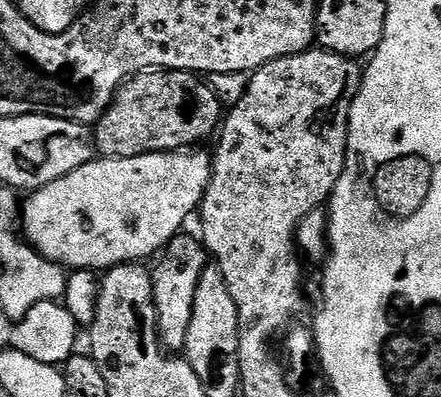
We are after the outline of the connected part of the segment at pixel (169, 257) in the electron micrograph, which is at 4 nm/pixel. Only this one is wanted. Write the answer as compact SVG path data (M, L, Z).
M177 235L168 242L167 247L154 261L155 268L151 272L159 342L172 354L182 353L187 347L189 321L193 318L193 298L197 298L197 282L201 282L201 274L209 267L209 253L202 239L198 235L187 235Z

